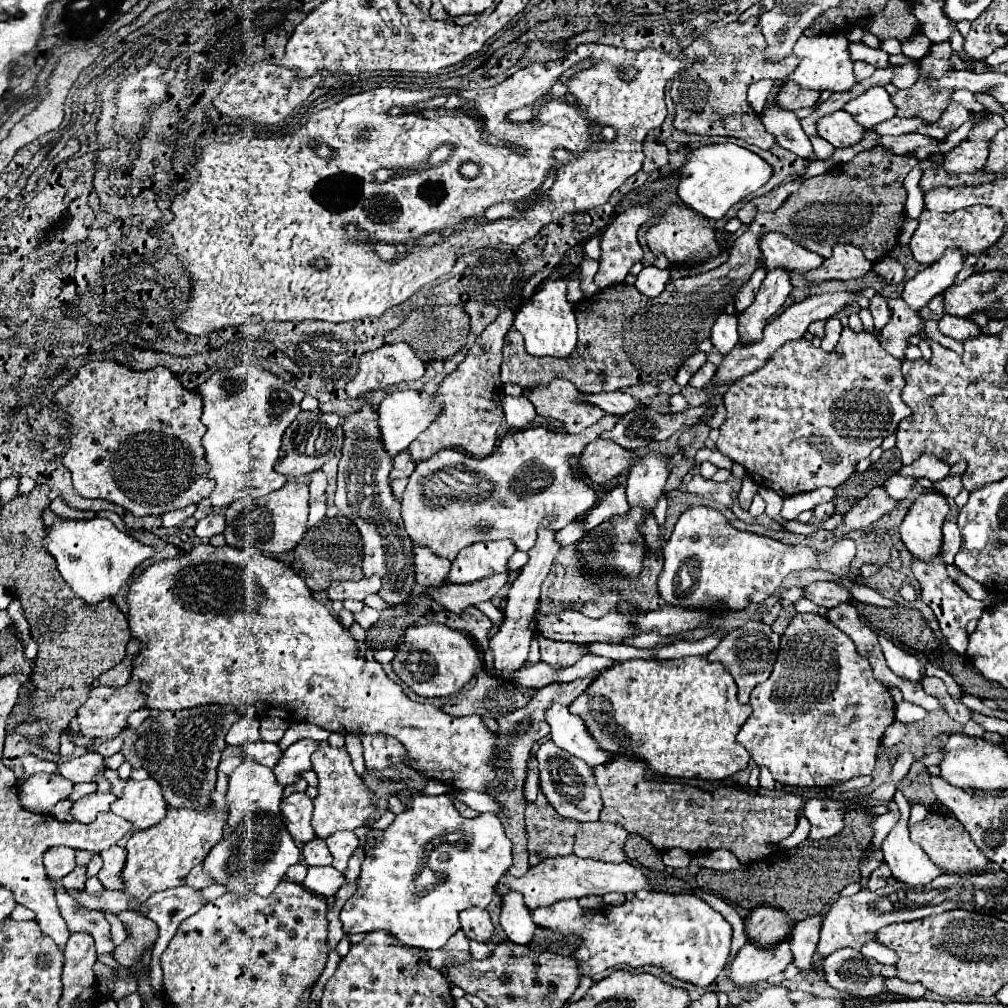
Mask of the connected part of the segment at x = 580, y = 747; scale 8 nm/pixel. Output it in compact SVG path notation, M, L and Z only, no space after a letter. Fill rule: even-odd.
M553 703L545 711L545 721L551 727L549 737L553 739L553 743L565 749L567 753L583 759L589 767L603 765L605 761L609 761L609 753L601 751L595 739L589 739L583 719L577 715L571 715L565 705Z

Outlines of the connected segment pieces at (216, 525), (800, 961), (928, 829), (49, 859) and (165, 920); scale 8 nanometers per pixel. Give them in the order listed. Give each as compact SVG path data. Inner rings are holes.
M211 513L211 515L197 521L195 535L209 539L217 533L223 533L223 529L225 529L225 515L223 513Z
M813 915L813 919L801 921L793 927L789 945L793 951L793 963L797 965L799 973L809 975L809 955L815 953L817 939L819 939L819 927L821 927L821 915Z
M929 811L929 815L923 821L919 821L917 825L911 825L909 831L911 831L911 839L915 843L919 843L921 849L925 849L929 859L941 871L947 871L947 873L971 873L971 871L983 869L985 865L991 863L989 859L985 859L985 855L981 855L977 845L971 841L969 833L965 831L965 827L951 815L939 815L937 811Z
M51 847L43 855L45 871L51 879L63 879L75 867L75 851L71 847Z
M187 885L165 889L161 893L151 895L151 899L147 901L149 919L153 919L159 927L159 937L155 941L153 953L161 955L167 949L181 921L197 913L203 905L205 905L205 899L201 897L201 891Z

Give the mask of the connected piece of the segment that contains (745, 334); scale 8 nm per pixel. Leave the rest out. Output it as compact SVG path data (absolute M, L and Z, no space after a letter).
M787 269L767 271L767 277L763 279L755 295L755 301L739 317L739 337L743 341L761 339L769 317L777 313L777 309L785 303L789 293L791 293L789 271Z

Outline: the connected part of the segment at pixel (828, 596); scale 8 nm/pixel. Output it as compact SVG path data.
M813 583L803 589L803 595L821 607L835 607L839 603L847 603L851 593L837 583Z

